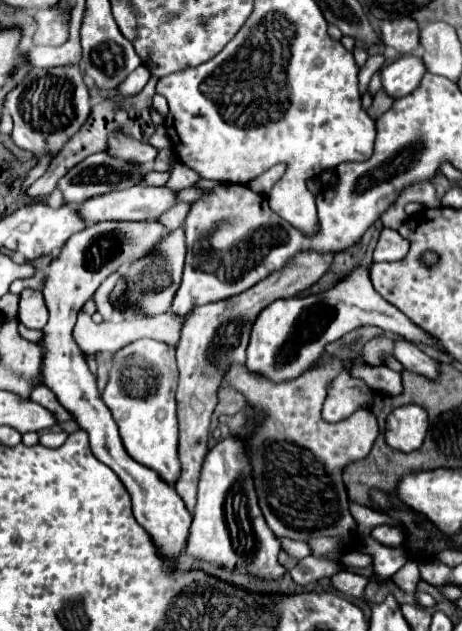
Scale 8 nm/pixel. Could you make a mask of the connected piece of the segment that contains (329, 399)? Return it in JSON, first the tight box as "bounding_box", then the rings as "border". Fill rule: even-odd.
{"bounding_box":[322,347,374,423],"border":[[[352,347],[354,355],[344,359],[344,369],[328,385],[328,395],[322,405],[322,419],[328,423],[338,423],[350,417],[358,409],[368,409],[374,397],[374,389],[350,373],[352,363],[356,363],[358,349]]]}

